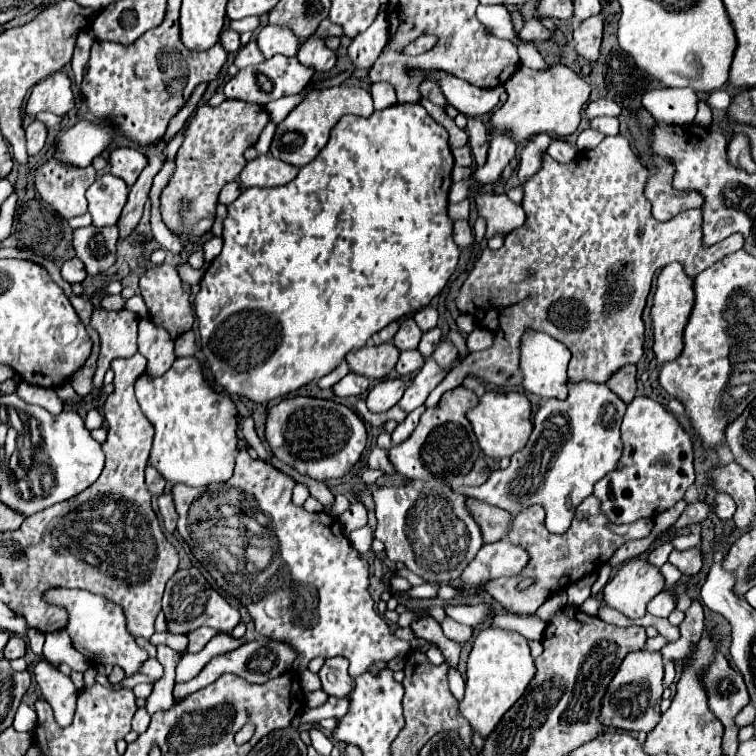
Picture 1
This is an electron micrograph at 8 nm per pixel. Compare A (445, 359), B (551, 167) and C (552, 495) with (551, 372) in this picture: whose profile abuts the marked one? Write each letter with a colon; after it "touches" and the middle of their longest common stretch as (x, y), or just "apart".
A: apart
B: touches (553, 338)
C: touches (559, 398)

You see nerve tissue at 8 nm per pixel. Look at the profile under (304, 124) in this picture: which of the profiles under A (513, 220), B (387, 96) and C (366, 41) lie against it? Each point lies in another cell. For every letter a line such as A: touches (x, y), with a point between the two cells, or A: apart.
A: apart
B: touches (371, 98)
C: apart

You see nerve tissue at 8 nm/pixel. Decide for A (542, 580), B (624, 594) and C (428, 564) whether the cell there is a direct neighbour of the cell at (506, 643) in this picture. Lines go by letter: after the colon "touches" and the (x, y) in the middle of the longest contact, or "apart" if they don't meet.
A: apart
B: apart
C: apart

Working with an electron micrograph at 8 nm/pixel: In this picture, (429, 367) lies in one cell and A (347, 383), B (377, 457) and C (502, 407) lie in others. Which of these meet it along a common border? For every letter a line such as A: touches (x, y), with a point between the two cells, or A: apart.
A: apart
B: apart
C: apart

